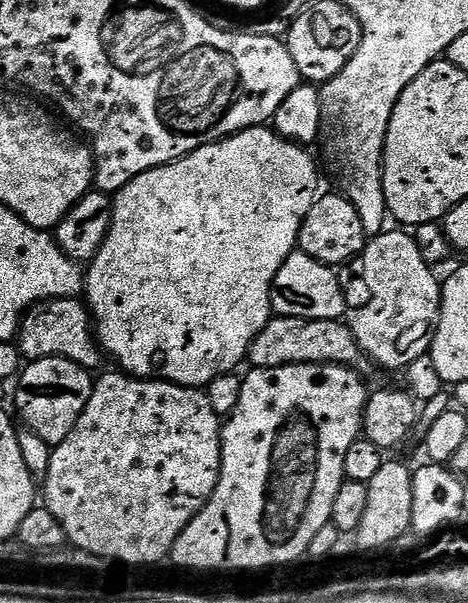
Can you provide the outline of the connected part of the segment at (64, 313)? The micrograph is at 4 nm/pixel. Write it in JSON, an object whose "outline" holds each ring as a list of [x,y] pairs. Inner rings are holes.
{"outline":[[[60,297],[57,301],[47,301],[29,310],[18,326],[16,344],[27,362],[45,357],[63,357],[81,369],[94,371],[104,361],[90,310],[78,297]]]}

